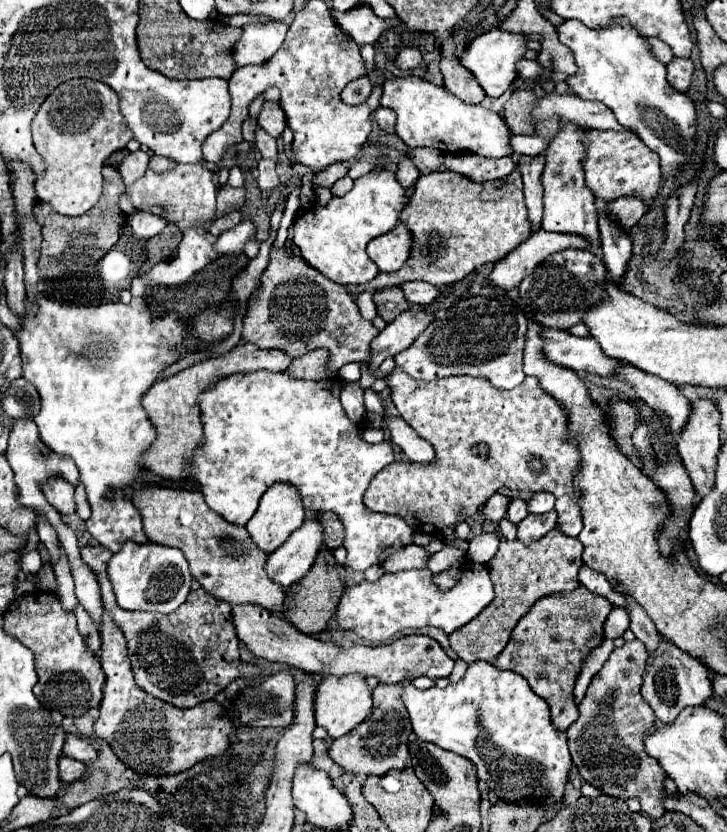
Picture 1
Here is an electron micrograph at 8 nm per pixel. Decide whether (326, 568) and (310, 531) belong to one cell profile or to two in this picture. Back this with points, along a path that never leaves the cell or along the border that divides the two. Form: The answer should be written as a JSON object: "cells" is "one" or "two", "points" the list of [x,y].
{"cells":"two","points":[[285,588],[291,587],[296,581],[304,577],[317,559],[317,554],[324,549]]}

